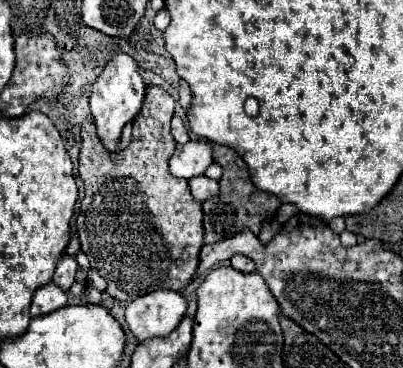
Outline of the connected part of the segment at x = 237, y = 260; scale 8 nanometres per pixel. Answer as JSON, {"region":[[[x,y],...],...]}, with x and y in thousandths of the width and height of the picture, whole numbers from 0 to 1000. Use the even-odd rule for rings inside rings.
{"region":[[[600,690],[576,696],[576,701],[571,701],[571,717],[576,717],[576,728],[581,728],[581,734],[605,739],[605,745],[620,745],[620,739],[630,739],[630,734],[635,734],[630,712],[625,712],[625,707],[615,707],[615,701],[610,701],[610,696],[600,696]]]}

